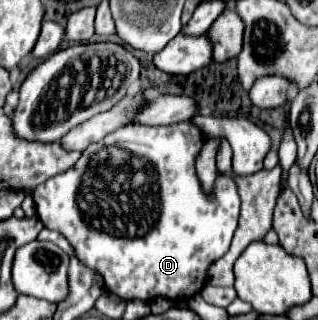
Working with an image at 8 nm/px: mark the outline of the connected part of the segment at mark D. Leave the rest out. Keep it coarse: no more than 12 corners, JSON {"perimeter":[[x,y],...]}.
{"perimeter":[[190,120],[90,144],[36,214],[122,300],[190,300],[240,216]]}

